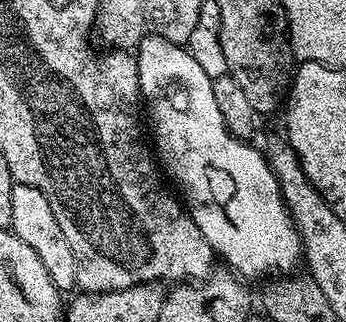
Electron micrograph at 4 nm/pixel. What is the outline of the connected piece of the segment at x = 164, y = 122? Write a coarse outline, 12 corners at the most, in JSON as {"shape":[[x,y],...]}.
{"shape":[[139,42],[162,169],[240,279],[287,276],[270,161],[223,122],[186,45]]}

